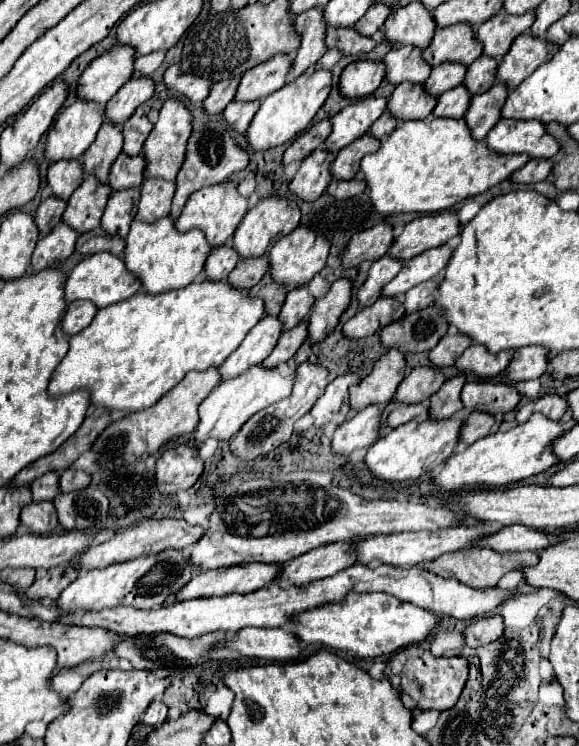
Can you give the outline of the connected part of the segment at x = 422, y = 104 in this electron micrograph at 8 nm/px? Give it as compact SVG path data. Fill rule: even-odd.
M399 83L387 103L387 109L393 117L407 121L407 119L425 119L433 113L435 97L425 91L423 83Z

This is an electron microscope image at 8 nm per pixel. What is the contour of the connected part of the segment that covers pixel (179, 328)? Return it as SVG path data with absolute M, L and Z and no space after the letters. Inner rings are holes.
M195 281L189 287L167 291L165 295L137 293L131 299L99 309L93 323L69 339L69 353L55 369L49 393L65 395L77 389L89 389L91 403L99 403L105 409L143 411L155 405L189 371L219 367L263 315L263 299L251 297L245 289L237 289L227 281Z

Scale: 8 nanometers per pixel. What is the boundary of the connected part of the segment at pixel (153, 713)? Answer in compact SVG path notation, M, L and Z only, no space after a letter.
M157 699L147 707L147 711L143 715L143 723L157 727L157 725L161 725L165 721L165 717L167 717L167 705L161 699Z

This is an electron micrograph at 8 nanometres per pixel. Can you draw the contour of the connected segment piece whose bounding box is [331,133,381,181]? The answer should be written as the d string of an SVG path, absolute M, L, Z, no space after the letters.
M363 135L359 139L355 139L351 145L343 147L337 153L337 159L333 161L331 169L333 169L333 177L335 179L343 179L349 181L359 173L359 163L367 153L375 153L379 149L381 141L373 139L373 135Z

